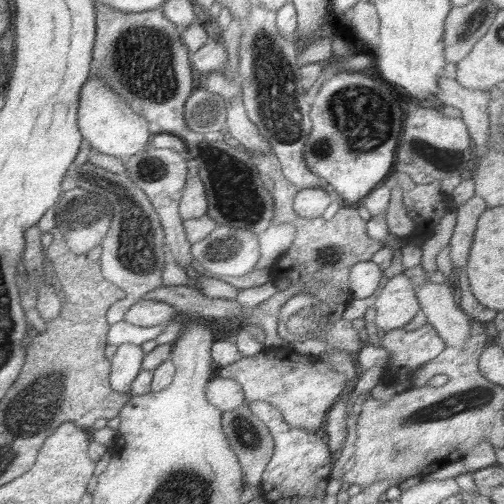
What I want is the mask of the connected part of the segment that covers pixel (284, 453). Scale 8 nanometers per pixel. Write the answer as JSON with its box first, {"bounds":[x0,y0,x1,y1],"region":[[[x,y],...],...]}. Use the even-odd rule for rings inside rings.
{"bounds":[247,400,333,500],"region":[[[255,400],[255,402],[247,402],[251,414],[255,418],[259,418],[267,428],[269,434],[273,438],[273,458],[269,460],[269,464],[265,466],[263,474],[261,474],[261,490],[263,492],[273,492],[275,496],[301,496],[301,500],[311,500],[313,496],[313,488],[317,484],[317,470],[321,466],[327,466],[329,462],[333,462],[331,450],[329,446],[317,438],[315,434],[305,432],[303,428],[291,428],[283,416],[279,414],[279,410],[275,410],[271,404]]]}

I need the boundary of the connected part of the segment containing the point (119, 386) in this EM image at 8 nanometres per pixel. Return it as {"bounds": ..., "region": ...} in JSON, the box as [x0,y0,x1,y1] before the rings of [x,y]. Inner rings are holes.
{"bounds":[109,344,145,392],"region":[[[131,344],[117,346],[117,352],[111,358],[109,386],[117,392],[129,392],[131,382],[143,370],[143,358],[145,354],[141,352],[141,346],[131,346]]]}

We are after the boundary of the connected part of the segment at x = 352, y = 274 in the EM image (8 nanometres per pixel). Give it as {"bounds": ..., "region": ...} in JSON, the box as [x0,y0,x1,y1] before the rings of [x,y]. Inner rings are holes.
{"bounds":[349,260,383,300],"region":[[[363,260],[357,264],[349,266],[349,288],[351,288],[351,300],[361,300],[361,298],[369,298],[375,292],[379,292],[381,284],[383,284],[383,270],[371,262],[371,260]]]}

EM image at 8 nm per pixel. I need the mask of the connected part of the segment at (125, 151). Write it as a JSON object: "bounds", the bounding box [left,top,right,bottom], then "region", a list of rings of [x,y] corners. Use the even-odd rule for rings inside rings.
{"bounds":[77,74,151,160],"region":[[[93,74],[81,88],[77,126],[93,150],[99,150],[101,154],[107,154],[107,156],[125,158],[125,160],[131,158],[131,154],[137,154],[139,150],[149,146],[149,138],[151,138],[145,118],[131,112],[125,100],[121,96],[115,96],[115,92],[111,92],[103,84],[103,80],[99,80]]]}

